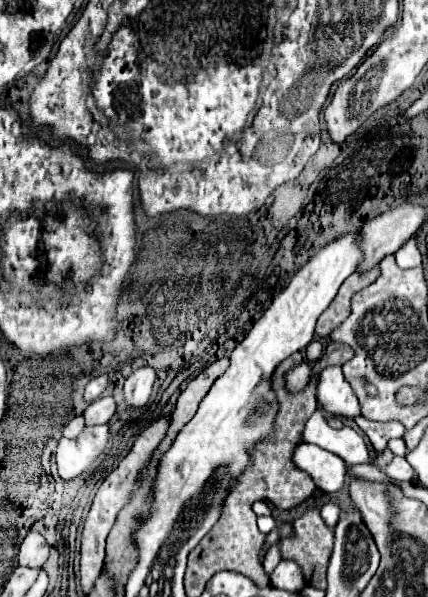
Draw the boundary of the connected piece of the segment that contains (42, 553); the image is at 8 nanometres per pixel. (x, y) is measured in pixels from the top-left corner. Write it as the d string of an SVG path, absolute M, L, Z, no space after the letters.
M30 531L18 551L18 563L24 567L42 567L48 559L48 543L40 533Z

